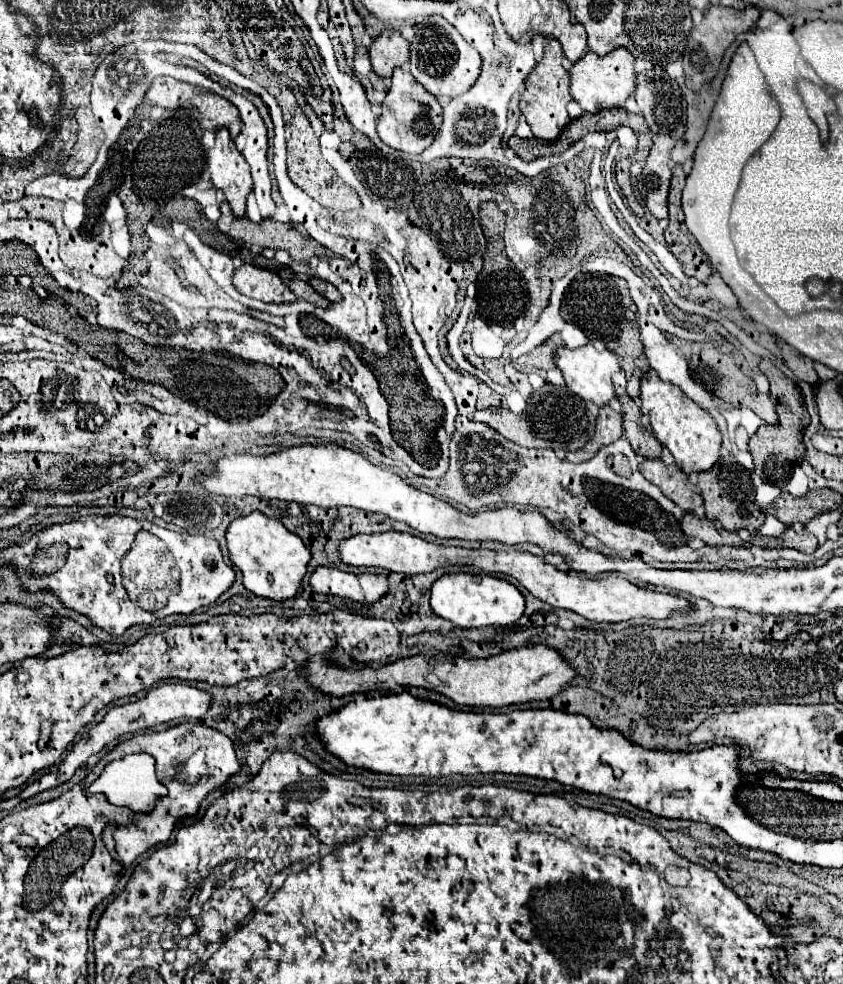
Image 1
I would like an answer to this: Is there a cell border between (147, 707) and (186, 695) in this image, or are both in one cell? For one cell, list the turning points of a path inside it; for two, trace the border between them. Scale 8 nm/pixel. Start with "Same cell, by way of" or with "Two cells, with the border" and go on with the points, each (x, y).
Same cell, by way of (166, 697)

